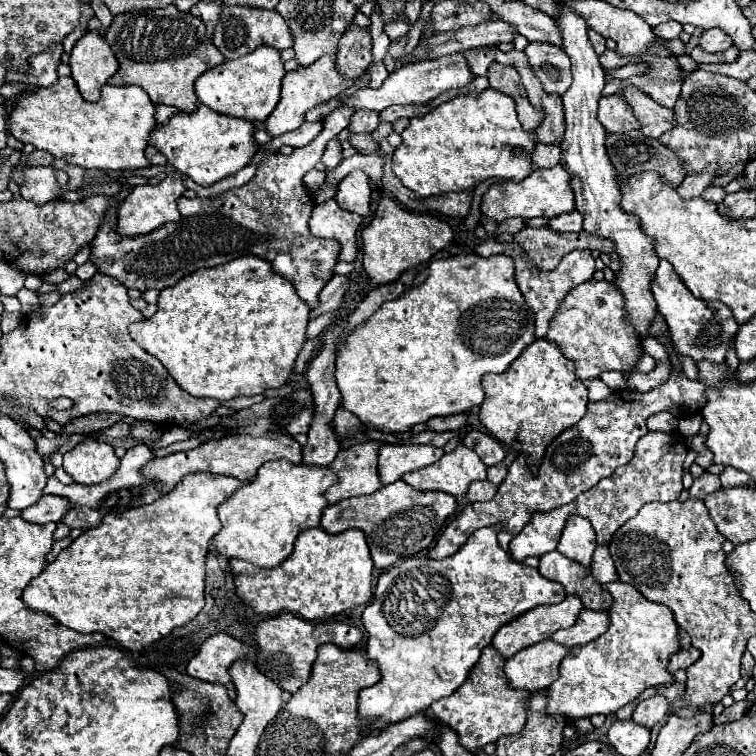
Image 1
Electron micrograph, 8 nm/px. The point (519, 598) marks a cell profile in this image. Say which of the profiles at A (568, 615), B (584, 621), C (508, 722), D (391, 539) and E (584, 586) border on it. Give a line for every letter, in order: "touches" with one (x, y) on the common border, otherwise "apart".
A: touches (525, 612)
B: apart
C: touches (463, 683)
D: touches (399, 560)
E: touches (552, 580)

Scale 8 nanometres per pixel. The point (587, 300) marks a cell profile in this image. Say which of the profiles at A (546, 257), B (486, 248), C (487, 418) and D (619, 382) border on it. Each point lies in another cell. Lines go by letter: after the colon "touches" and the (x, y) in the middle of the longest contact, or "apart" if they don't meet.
A: apart
B: touches (562, 302)
C: touches (565, 357)
D: touches (612, 370)

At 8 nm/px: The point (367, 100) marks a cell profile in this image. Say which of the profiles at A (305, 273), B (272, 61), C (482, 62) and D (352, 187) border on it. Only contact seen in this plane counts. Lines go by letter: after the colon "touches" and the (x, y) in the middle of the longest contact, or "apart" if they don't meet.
A: touches (348, 106)
B: apart
C: touches (468, 64)
D: apart

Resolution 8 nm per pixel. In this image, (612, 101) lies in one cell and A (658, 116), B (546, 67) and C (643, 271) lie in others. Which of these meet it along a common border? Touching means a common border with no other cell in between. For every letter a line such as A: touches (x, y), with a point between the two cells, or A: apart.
A: touches (632, 109)
B: apart
C: touches (597, 117)

